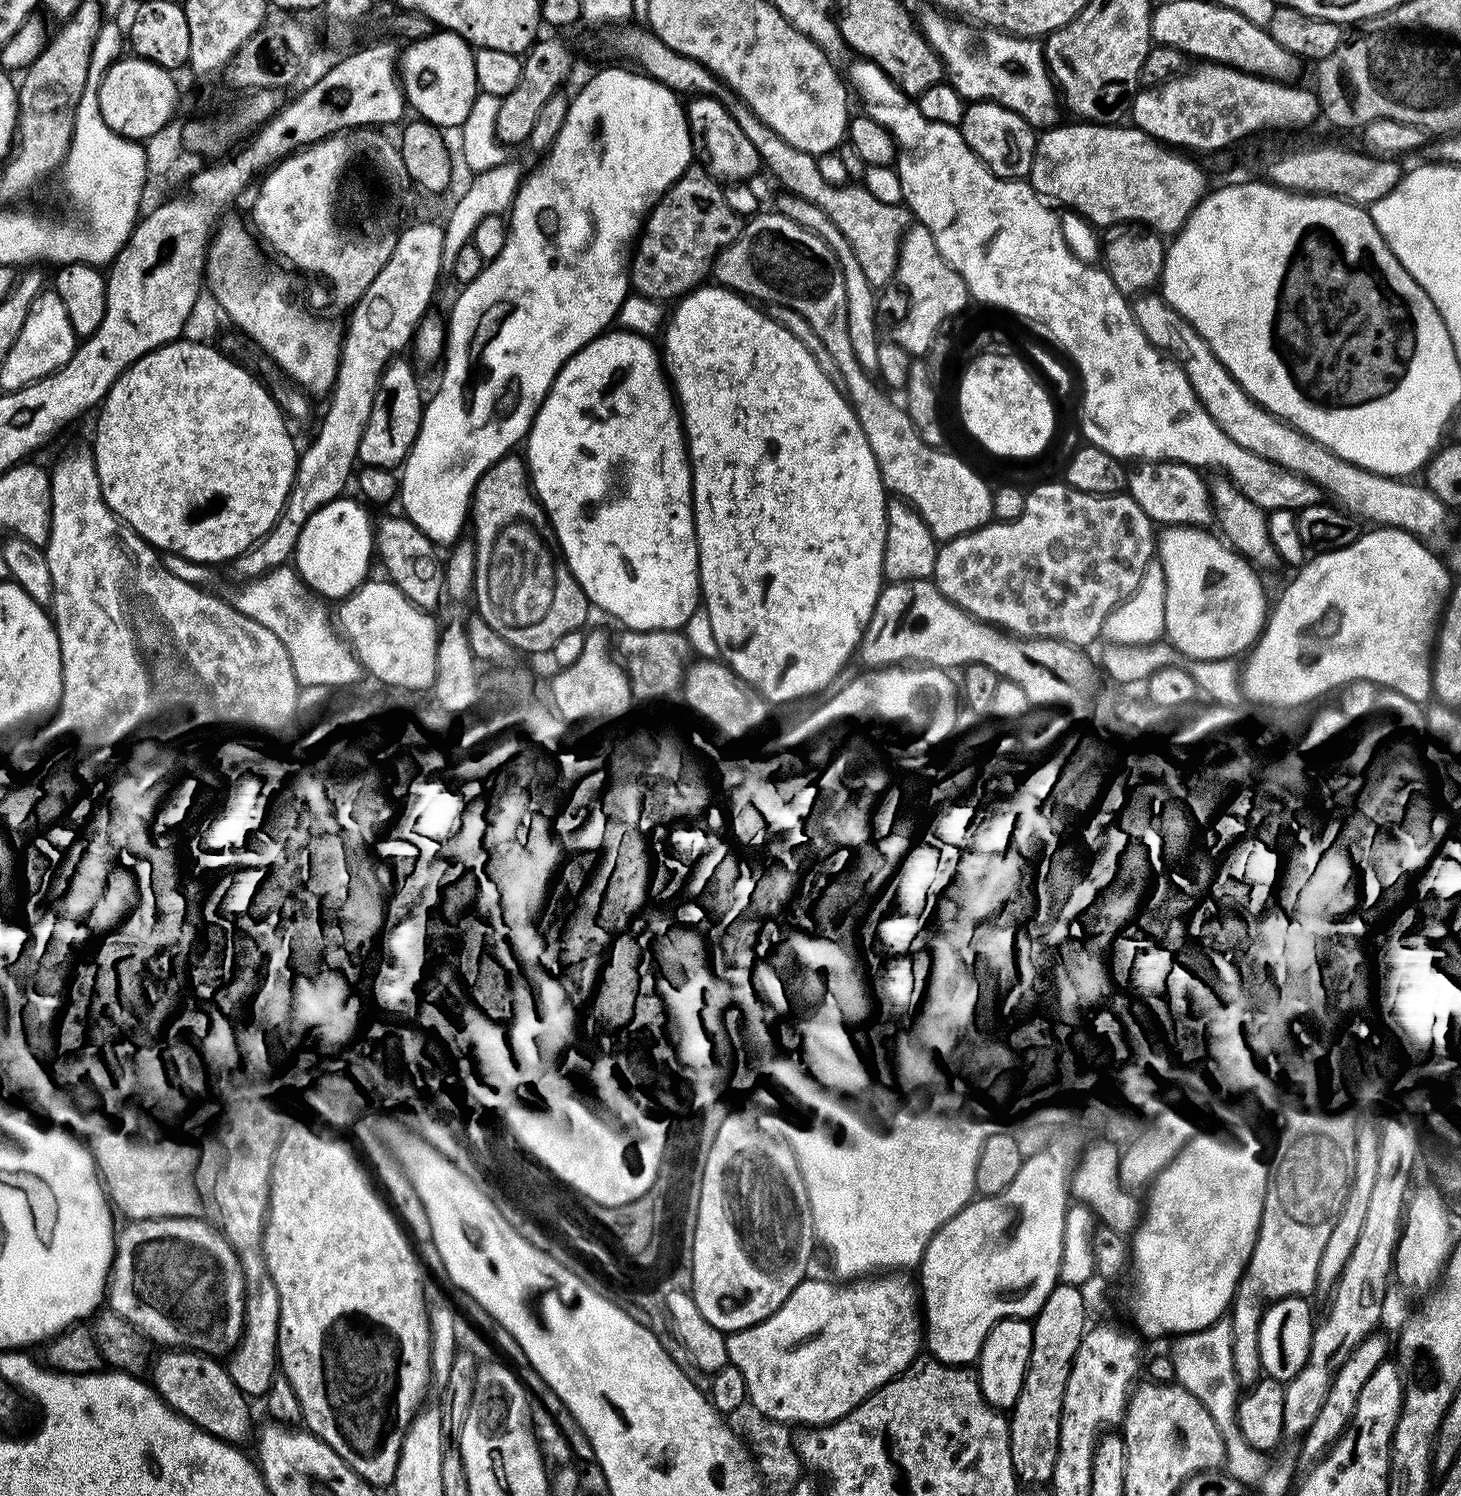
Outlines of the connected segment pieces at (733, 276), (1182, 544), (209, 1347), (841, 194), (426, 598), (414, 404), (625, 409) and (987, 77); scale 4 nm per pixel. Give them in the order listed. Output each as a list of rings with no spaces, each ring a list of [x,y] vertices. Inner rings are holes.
[[[761,211],[741,227],[740,236],[733,244],[716,255],[710,276],[717,285],[731,288],[753,301],[781,304],[781,309],[796,312],[822,338],[822,346],[838,362],[843,391],[870,442],[885,489],[916,508],[938,542],[953,540],[993,519],[991,486],[956,455],[923,444],[907,409],[888,400],[889,393],[859,364],[850,342],[842,270],[822,237],[778,211]]]
[[[1172,526],[1158,540],[1158,561],[1165,580],[1164,631],[1181,657],[1193,660],[1225,660],[1247,653],[1264,631],[1270,612],[1270,596],[1264,593],[1264,584],[1247,559],[1241,558],[1223,539],[1215,540],[1208,530],[1193,530],[1188,526]]]
[[[172,1216],[169,1220],[134,1220],[125,1225],[114,1245],[107,1307],[126,1318],[153,1345],[227,1357],[244,1334],[246,1285],[240,1258],[224,1233],[219,1227],[211,1228],[204,1218]],[[196,1248],[208,1248],[208,1252]],[[216,1272],[224,1279],[217,1292]]]
[[[732,98],[727,101],[727,105],[728,113],[734,118],[734,122],[738,122],[742,134],[746,134],[746,138],[750,138],[750,142],[754,142],[754,150],[758,150],[761,165],[766,170],[768,168],[769,172],[780,182],[782,186],[780,188],[785,193],[792,193],[805,199],[806,202],[813,203],[822,210],[823,214],[826,214],[826,217],[830,218],[830,221],[834,222],[834,226],[842,232],[846,242],[853,248],[859,265],[866,274],[866,281],[872,284],[874,289],[880,290],[883,284],[891,285],[896,274],[896,263],[900,261],[900,244],[904,241],[905,232],[914,224],[914,217],[907,207],[882,202],[879,198],[874,198],[874,194],[870,194],[870,190],[866,190],[856,182],[846,184],[826,182],[826,178],[822,178],[822,174],[818,171],[818,162],[815,156],[810,155],[806,150],[798,150],[798,146],[790,146],[790,142],[786,142],[786,138],[774,134],[774,130],[770,130],[770,126],[766,126],[766,122],[762,122],[762,118],[758,118],[758,114],[754,114],[754,110],[750,110],[743,100]]]
[[[397,516],[385,520],[384,534],[379,533],[376,538],[376,550],[379,557],[380,554],[382,556],[387,579],[398,586],[408,600],[419,608],[424,611],[435,611],[442,594],[444,595],[444,578],[440,562],[438,566],[436,546],[413,523],[410,523],[407,517]]]
[[[404,358],[388,361],[380,375],[370,418],[360,439],[358,458],[364,462],[385,462],[390,466],[394,462],[401,463],[417,438],[425,403],[425,397],[420,397],[415,370]]]
[[[627,330],[605,331],[580,348],[562,366],[556,375],[548,396],[544,399],[535,416],[532,428],[526,437],[528,456],[526,472],[530,477],[530,487],[544,510],[547,523],[554,533],[554,540],[564,551],[563,563],[572,572],[578,586],[585,592],[589,605],[601,608],[608,616],[613,616],[625,629],[634,632],[674,632],[683,629],[684,623],[695,614],[701,603],[700,563],[696,545],[696,527],[692,517],[692,470],[686,455],[686,437],[678,415],[677,405],[671,391],[652,392],[655,388],[665,387],[666,380],[658,367],[658,348],[651,344],[647,335]]]
[[[932,6],[922,9],[920,16],[918,12],[918,27],[944,63],[947,83],[952,84],[965,101],[993,100],[1026,118],[1037,130],[1047,130],[1061,119],[1058,89],[1048,72],[1039,39],[1014,36],[998,28],[953,18]]]

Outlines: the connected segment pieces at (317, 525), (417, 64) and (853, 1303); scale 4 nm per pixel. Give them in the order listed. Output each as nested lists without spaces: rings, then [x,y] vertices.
[[[341,498],[322,506],[304,523],[294,553],[299,579],[320,596],[339,602],[369,579],[368,563],[374,558],[374,531],[368,512],[356,500]]]
[[[436,30],[430,37],[411,41],[406,48],[398,56],[398,75],[407,107],[441,130],[459,129],[478,95],[472,45],[455,32]]]
[[[876,1274],[871,1278],[860,1278],[855,1282],[845,1283],[848,1284],[845,1288],[839,1288],[838,1285],[831,1284],[828,1280],[806,1278],[793,1290],[790,1298],[786,1298],[786,1302],[782,1302],[782,1306],[778,1306],[778,1310],[774,1310],[774,1314],[770,1314],[770,1318],[766,1318],[741,1332],[731,1333],[727,1337],[728,1359],[734,1367],[742,1370],[742,1378],[746,1378],[748,1400],[763,1416],[770,1417],[777,1424],[785,1426],[793,1426],[792,1424],[796,1424],[795,1426],[823,1426],[832,1424],[835,1420],[840,1420],[850,1410],[858,1407],[867,1396],[877,1392],[879,1388],[887,1384],[889,1380],[899,1376],[901,1372],[905,1372],[912,1365],[913,1360],[917,1359],[922,1352],[922,1297],[918,1291],[917,1281],[913,1277],[911,1280],[908,1276],[911,1275]]]

